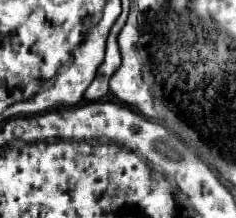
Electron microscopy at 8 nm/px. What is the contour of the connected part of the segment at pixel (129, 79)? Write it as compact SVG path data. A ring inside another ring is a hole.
M125 23L125 27L119 33L119 49L121 49L121 65L113 73L109 81L109 88L113 95L117 95L119 101L123 101L135 113L155 117L153 109L153 97L149 93L149 87L141 79L141 61L135 49L135 43L139 39L139 31L135 31L135 23Z

